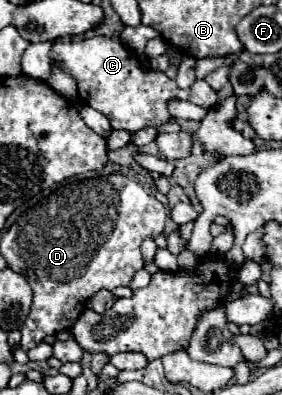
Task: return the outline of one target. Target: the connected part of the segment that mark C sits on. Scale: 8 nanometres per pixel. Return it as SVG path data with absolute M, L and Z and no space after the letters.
M93 36L79 42L57 40L51 48L53 60L61 62L77 80L79 98L109 118L113 130L137 132L149 126L163 126L173 120L167 104L171 100L191 100L197 106L211 108L217 104L217 92L205 80L195 80L187 90L179 88L165 72L145 68L143 58L135 56L121 42L109 36Z

